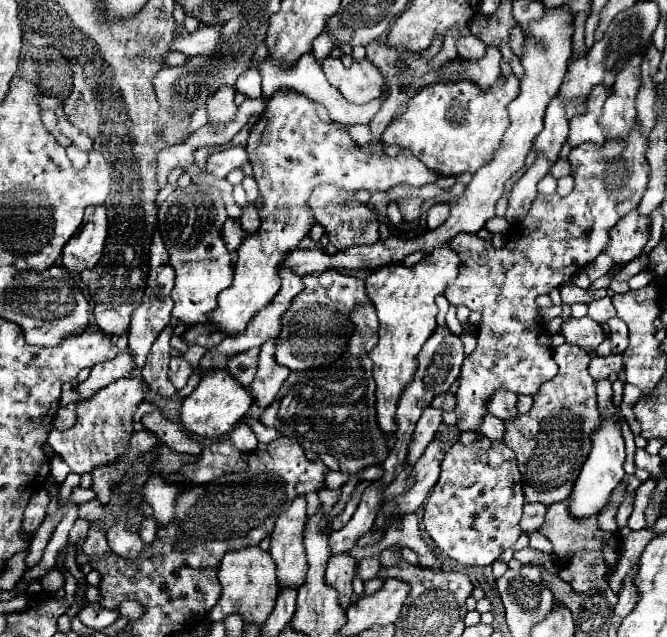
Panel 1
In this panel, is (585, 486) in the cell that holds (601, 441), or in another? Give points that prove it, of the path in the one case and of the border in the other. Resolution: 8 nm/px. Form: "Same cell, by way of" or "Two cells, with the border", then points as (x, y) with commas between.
Same cell, by way of (602, 464)

